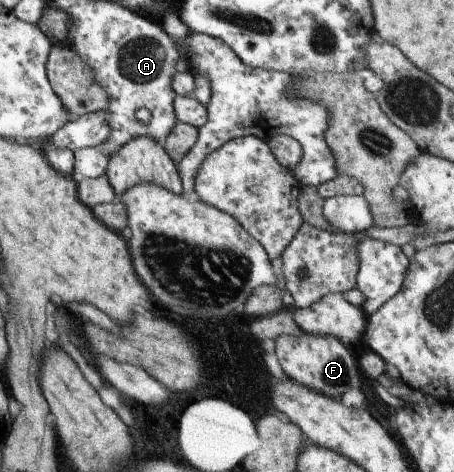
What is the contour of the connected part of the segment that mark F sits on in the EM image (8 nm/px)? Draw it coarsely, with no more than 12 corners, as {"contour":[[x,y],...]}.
{"contour":[[279,335],[286,377],[340,401],[359,389],[357,360],[336,337]]}

